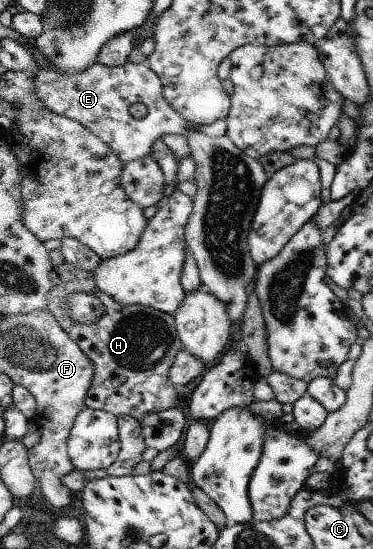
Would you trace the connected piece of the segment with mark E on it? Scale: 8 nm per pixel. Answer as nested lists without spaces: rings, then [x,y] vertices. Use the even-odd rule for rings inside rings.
[[[126,62],[121,66],[107,66],[94,63],[84,71],[70,75],[51,70],[41,71],[33,76],[34,97],[52,113],[76,120],[87,127],[94,135],[105,141],[125,162],[133,162],[151,153],[152,146],[157,139],[166,134],[178,134],[186,137],[189,134],[189,121],[184,119],[164,99],[160,78],[145,63]],[[134,103],[144,103],[147,113],[141,119],[130,114],[130,106]]]

